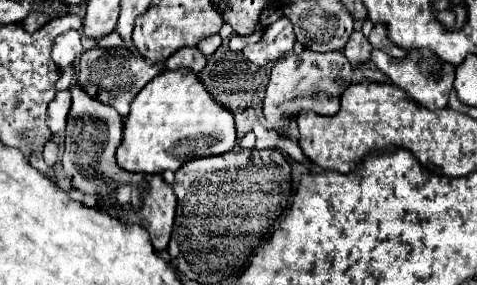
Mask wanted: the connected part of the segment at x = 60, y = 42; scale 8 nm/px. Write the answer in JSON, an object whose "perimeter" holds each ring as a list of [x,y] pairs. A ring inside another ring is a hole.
{"perimeter":[[[67,31],[67,33],[59,35],[59,37],[55,37],[51,57],[53,57],[53,61],[55,61],[61,69],[69,67],[81,53],[83,53],[83,49],[81,49],[79,31]]]}

